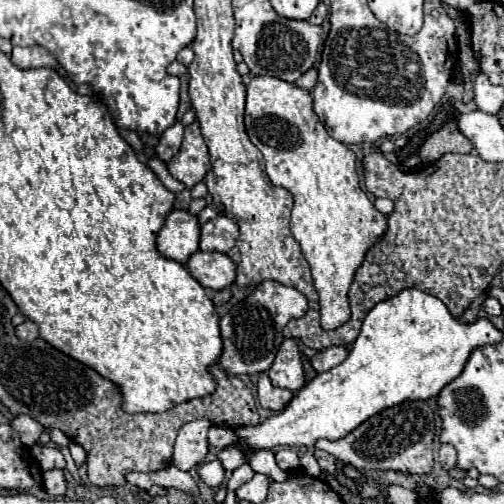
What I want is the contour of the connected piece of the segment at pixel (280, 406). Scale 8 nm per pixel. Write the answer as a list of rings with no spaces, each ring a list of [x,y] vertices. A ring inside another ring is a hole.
[[[261,373],[259,383],[257,383],[257,393],[259,393],[261,407],[271,409],[271,411],[283,411],[285,405],[293,399],[293,393],[291,391],[273,387],[273,383],[267,377],[267,373]]]

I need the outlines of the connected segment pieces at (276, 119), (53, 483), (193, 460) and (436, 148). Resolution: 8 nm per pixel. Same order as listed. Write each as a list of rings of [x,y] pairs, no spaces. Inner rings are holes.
[[[253,77],[247,85],[245,129],[251,143],[265,157],[265,171],[271,183],[287,189],[293,195],[295,205],[291,211],[291,235],[301,245],[301,251],[313,273],[321,305],[321,327],[327,331],[337,329],[351,315],[347,291],[353,283],[353,275],[357,267],[363,263],[367,249],[383,237],[387,229],[387,217],[381,211],[377,211],[365,195],[365,191],[361,191],[355,167],[355,153],[347,145],[333,139],[327,133],[325,125],[321,125],[319,117],[313,111],[313,97],[309,91],[297,87],[295,83],[281,81],[277,77]]]
[[[49,469],[49,471],[43,473],[43,481],[45,481],[45,491],[49,495],[57,495],[57,497],[65,495],[65,491],[67,491],[65,471]]]
[[[197,419],[181,427],[173,451],[173,465],[177,469],[189,471],[205,461],[209,453],[209,441],[207,441],[209,427],[211,423],[207,419]]]
[[[455,117],[439,131],[435,131],[423,145],[421,145],[421,160],[423,164],[436,162],[445,153],[469,153],[473,149],[471,141],[459,131]]]

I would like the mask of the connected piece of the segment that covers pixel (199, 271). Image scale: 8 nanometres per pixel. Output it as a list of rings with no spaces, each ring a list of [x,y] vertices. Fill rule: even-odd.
[[[197,251],[187,261],[187,269],[205,289],[221,291],[235,281],[237,265],[225,253]]]

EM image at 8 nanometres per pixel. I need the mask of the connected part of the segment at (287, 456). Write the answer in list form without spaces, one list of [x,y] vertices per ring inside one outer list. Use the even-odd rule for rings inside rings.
[[[279,449],[279,451],[275,453],[275,459],[277,459],[277,463],[279,463],[279,467],[281,467],[283,471],[289,471],[289,469],[293,469],[293,467],[299,467],[299,457],[297,457],[297,453],[291,451],[291,449]]]

